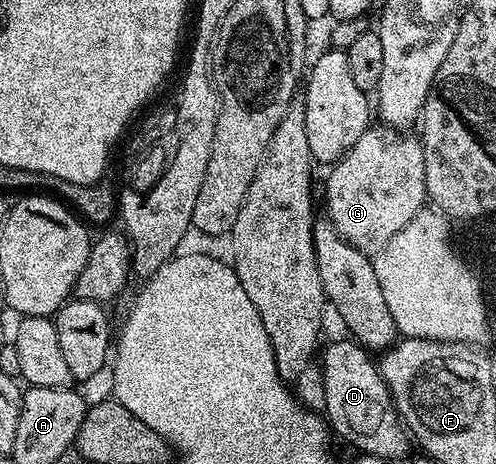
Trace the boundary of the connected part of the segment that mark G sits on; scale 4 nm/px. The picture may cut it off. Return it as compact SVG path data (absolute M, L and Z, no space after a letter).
M389 127L366 129L364 135L356 139L356 147L352 147L352 151L333 162L331 169L334 170L326 177L325 216L332 223L332 227L336 227L339 237L364 254L373 255L380 252L388 243L388 239L399 233L427 204L422 142L417 136L406 136L410 135Z

